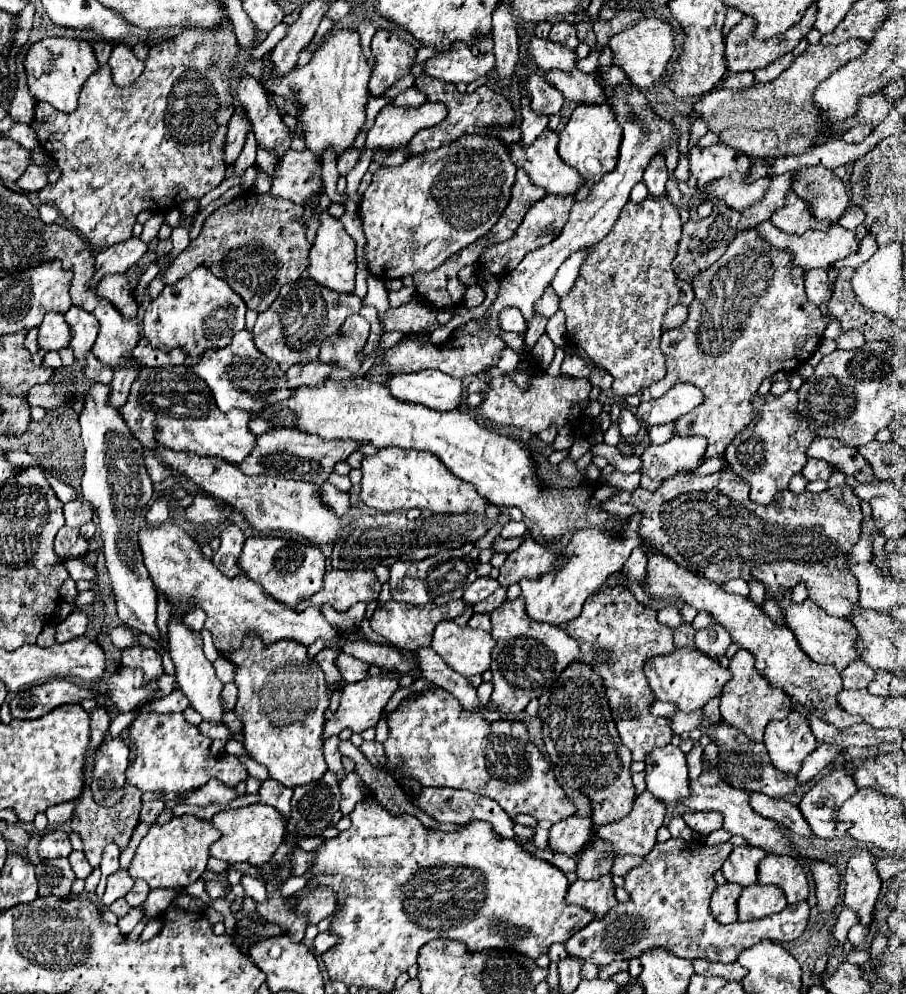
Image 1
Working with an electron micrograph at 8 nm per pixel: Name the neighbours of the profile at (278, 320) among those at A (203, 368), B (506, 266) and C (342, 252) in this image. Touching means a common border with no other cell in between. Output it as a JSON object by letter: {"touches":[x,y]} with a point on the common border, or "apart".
{"A":{"touches":[264,354]},"B":"apart","C":{"touches":[329,287]}}

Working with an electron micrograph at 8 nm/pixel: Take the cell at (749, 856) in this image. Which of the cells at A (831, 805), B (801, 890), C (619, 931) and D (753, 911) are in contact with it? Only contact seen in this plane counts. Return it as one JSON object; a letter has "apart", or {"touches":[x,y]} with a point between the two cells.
{"A":"apart","B":{"touches":[757,865]},"C":{"touches":[727,857]},"D":{"touches":[750,884]}}

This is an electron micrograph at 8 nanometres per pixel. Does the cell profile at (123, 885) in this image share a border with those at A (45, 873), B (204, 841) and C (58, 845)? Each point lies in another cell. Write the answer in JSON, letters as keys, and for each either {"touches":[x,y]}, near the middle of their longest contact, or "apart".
{"A":"apart","B":{"touches":[130,875]},"C":"apart"}

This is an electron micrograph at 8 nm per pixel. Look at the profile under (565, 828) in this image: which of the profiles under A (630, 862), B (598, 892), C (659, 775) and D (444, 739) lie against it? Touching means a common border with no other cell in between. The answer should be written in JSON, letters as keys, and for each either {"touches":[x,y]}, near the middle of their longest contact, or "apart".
{"A":"apart","B":"apart","C":"apart","D":{"touches":[564,818]}}

